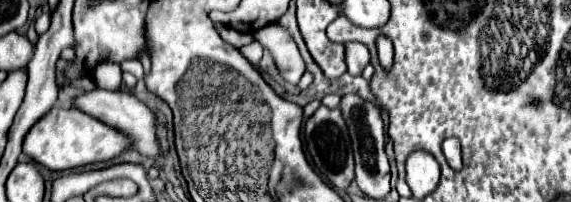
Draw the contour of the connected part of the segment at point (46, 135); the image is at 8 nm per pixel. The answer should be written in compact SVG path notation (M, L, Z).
M53 107L51 113L39 119L23 141L23 153L53 171L65 171L91 163L111 161L129 149L133 149L133 143L123 131L109 127L79 109L59 109L59 107Z

